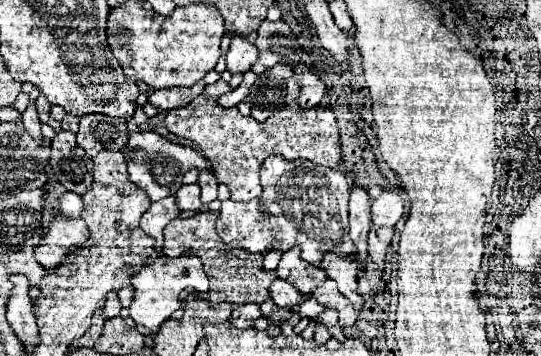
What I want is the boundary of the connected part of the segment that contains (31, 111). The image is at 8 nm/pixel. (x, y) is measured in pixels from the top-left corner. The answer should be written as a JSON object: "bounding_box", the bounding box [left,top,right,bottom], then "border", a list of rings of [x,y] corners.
{"bounding_box":[22,103,48,145],"border":[[[34,103],[28,105],[28,109],[22,113],[22,123],[24,123],[24,129],[26,129],[36,141],[40,141],[42,145],[48,143],[48,139],[44,139],[42,133],[40,133],[40,121],[38,121],[38,115],[36,115],[36,107],[34,107]]]}

